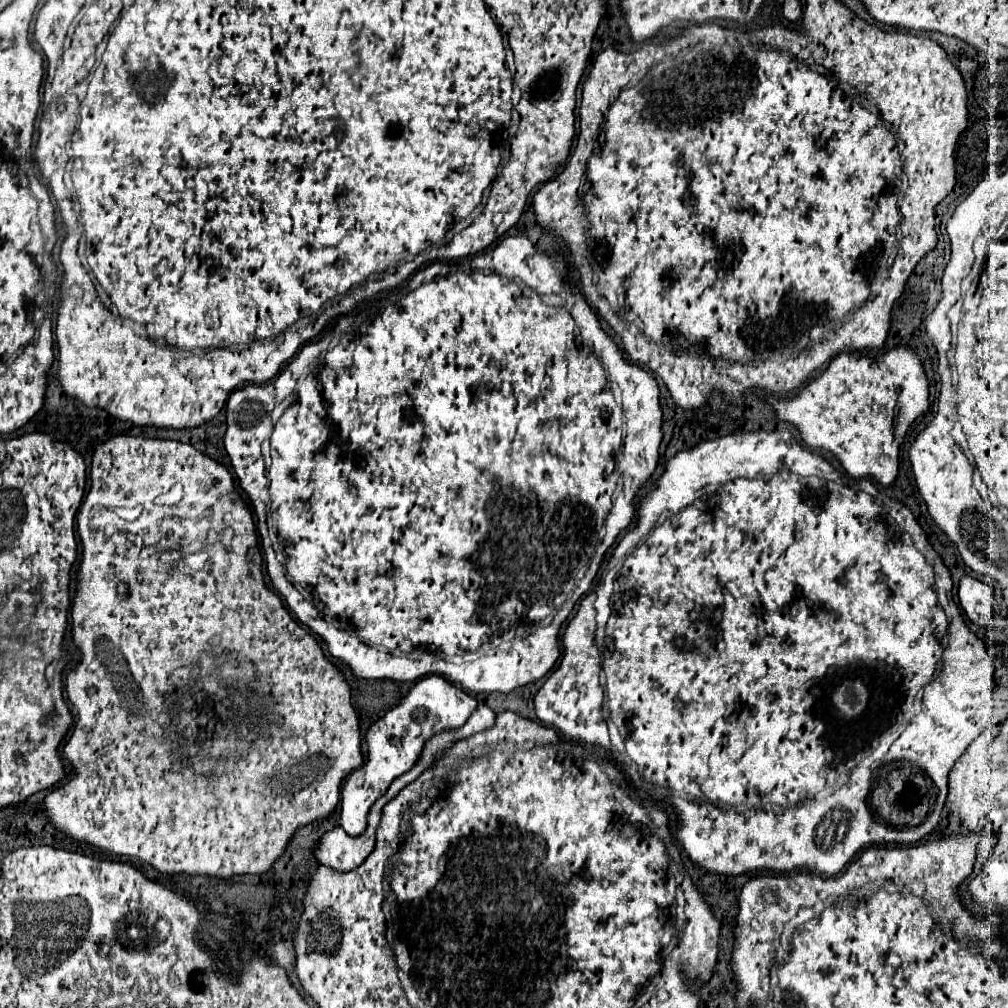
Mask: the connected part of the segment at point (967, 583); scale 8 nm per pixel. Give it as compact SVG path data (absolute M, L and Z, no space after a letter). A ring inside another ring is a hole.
M964 575L958 589L960 605L968 619L976 623L978 627L990 627L992 615L994 615L994 603L992 603L992 589L982 579Z

